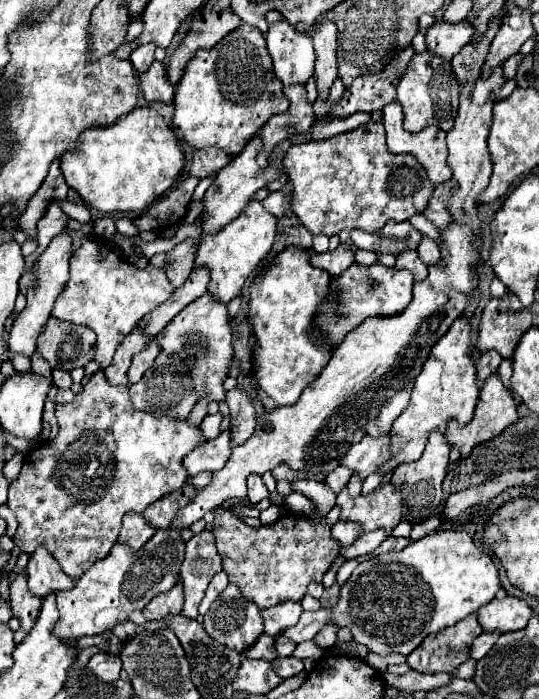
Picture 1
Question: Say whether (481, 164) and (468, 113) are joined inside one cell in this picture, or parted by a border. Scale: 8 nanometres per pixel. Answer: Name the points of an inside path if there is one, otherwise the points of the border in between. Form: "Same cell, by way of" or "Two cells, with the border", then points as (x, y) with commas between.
Same cell, by way of (473, 138)

